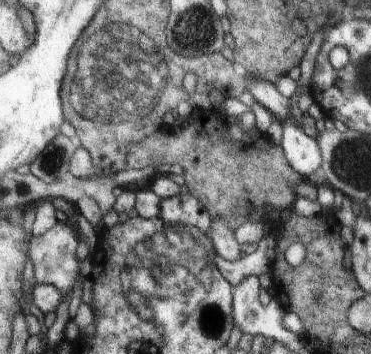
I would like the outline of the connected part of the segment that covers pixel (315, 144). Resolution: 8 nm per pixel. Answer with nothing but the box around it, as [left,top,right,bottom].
[282,119,326,177]

